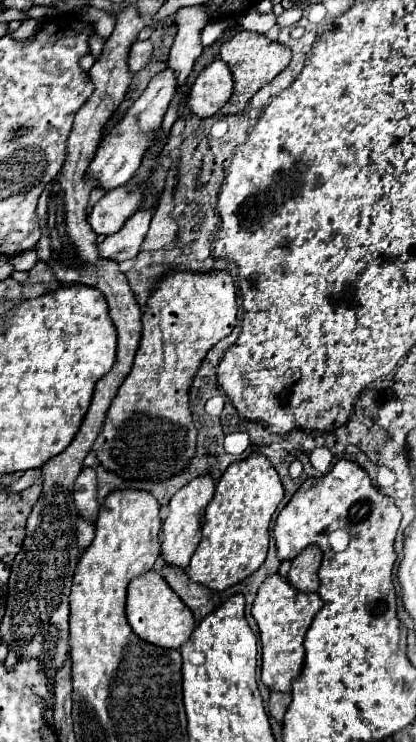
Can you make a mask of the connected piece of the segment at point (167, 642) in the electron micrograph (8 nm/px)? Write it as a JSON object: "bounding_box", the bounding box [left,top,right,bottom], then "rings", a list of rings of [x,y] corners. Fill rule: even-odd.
{"bounding_box":[127,571,195,649],"rings":[[[147,571],[129,583],[127,619],[129,619],[131,629],[141,639],[145,639],[157,647],[165,647],[165,649],[179,649],[183,643],[189,641],[189,637],[195,629],[193,613],[177,597],[177,593],[167,585],[165,577],[159,571]]]}

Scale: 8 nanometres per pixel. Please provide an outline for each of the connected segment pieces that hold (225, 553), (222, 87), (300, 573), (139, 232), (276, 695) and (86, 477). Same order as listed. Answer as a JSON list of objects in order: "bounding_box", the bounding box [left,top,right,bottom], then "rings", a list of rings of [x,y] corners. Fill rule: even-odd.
[{"bounding_box":[187,453,281,591],"rings":[[[251,453],[247,459],[231,463],[217,483],[215,497],[207,505],[203,541],[191,559],[187,577],[213,591],[225,591],[255,573],[265,563],[271,517],[281,499],[281,479],[265,455]]]},{"bounding_box":[189,59,233,117],"rings":[[[215,59],[209,67],[201,71],[195,85],[191,87],[189,109],[199,117],[215,115],[233,95],[233,77],[229,67]]]},{"bounding_box":[289,545,321,591],"rings":[[[311,545],[307,549],[303,549],[293,561],[291,561],[291,569],[289,569],[289,583],[299,589],[299,591],[317,591],[319,589],[319,577],[317,571],[321,567],[321,549],[317,545]]]},{"bounding_box":[99,209,153,263],"rings":[[[153,209],[137,211],[133,217],[129,217],[119,233],[113,233],[113,235],[105,237],[103,243],[99,243],[101,257],[113,259],[117,263],[137,257],[139,247],[149,231],[151,217],[153,217]]]},{"bounding_box":[269,691,291,723],"rings":[[[271,691],[271,697],[269,697],[269,713],[271,713],[271,717],[275,717],[281,723],[289,703],[291,703],[291,693]]]},{"bounding_box":[75,469,97,521],"rings":[[[83,469],[81,475],[77,477],[75,483],[75,507],[77,513],[85,513],[85,517],[89,517],[89,521],[97,519],[97,479],[95,479],[95,471],[93,469]]]}]

